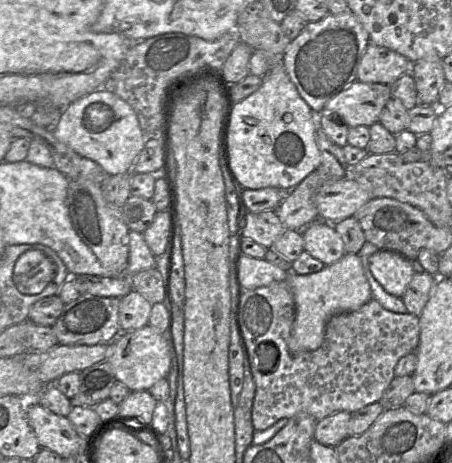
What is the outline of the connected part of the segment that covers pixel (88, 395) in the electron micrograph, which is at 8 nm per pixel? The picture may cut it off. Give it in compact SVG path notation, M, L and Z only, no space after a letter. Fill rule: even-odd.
M107 361L96 363L80 372L81 385L78 393L70 398L73 407L89 407L106 400L117 382Z

